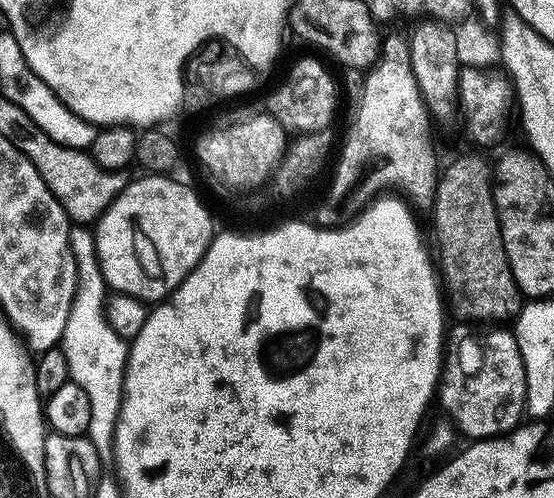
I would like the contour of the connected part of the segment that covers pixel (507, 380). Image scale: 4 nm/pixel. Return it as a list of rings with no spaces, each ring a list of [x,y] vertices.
[[[484,326],[481,332],[464,332],[460,337],[456,340],[456,345],[451,345],[450,351],[446,356],[446,363],[442,368],[442,375],[440,378],[440,383],[438,385],[438,404],[440,400],[440,404],[445,408],[447,419],[451,420],[453,424],[456,425],[457,429],[461,433],[464,432],[469,437],[467,438],[469,441],[475,442],[478,440],[490,440],[493,436],[506,436],[509,432],[512,432],[518,425],[521,423],[520,418],[525,415],[525,406],[526,402],[526,366],[522,362],[522,354],[518,350],[518,342],[516,341],[515,335],[511,331],[508,332],[507,327],[504,326]]]

